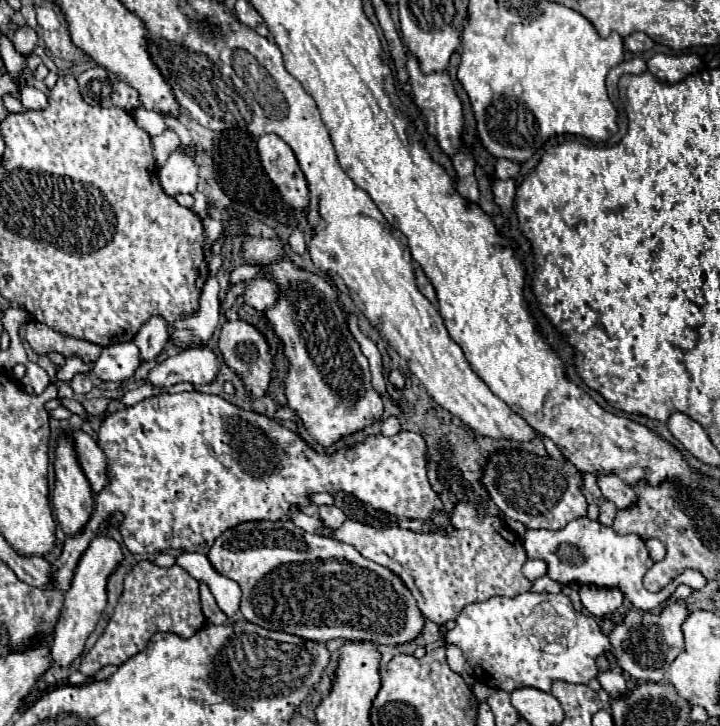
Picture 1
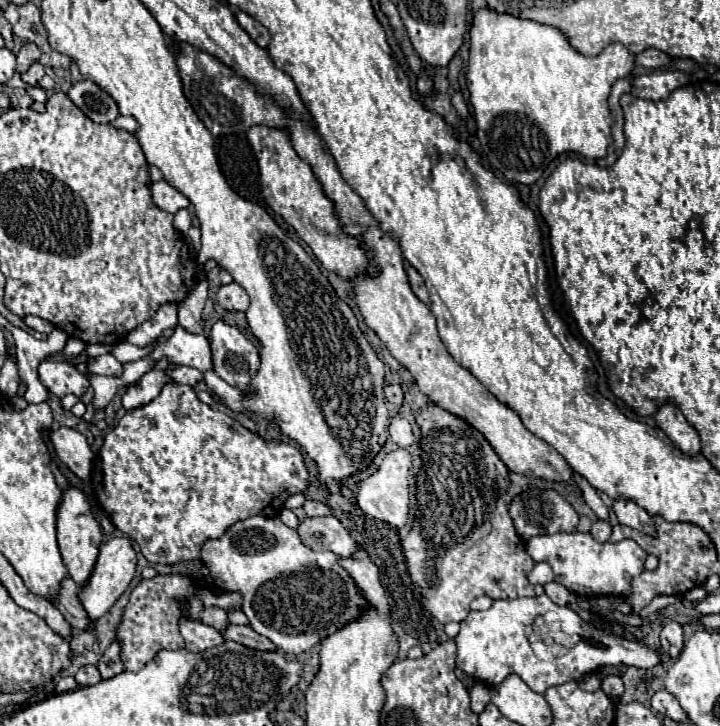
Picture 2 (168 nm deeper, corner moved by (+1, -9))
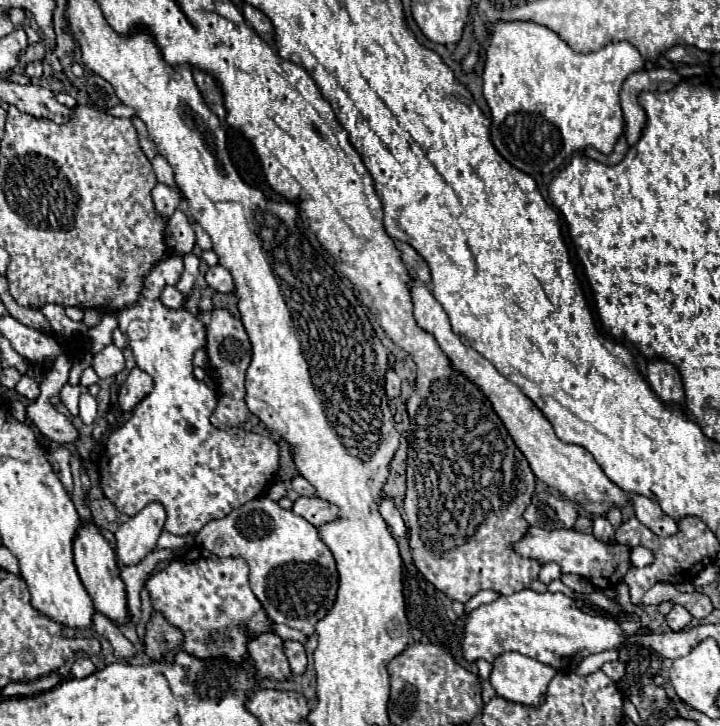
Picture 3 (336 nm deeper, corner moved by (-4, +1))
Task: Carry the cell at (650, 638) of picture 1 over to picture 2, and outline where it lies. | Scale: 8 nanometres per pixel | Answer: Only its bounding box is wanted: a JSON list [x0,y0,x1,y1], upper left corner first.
[660,622,684,660]

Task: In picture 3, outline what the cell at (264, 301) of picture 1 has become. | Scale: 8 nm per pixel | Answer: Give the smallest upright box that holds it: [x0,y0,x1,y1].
[205,266,235,292]

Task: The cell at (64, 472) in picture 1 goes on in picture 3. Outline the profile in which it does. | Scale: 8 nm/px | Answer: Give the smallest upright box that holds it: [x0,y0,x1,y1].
[73,522,129,624]

